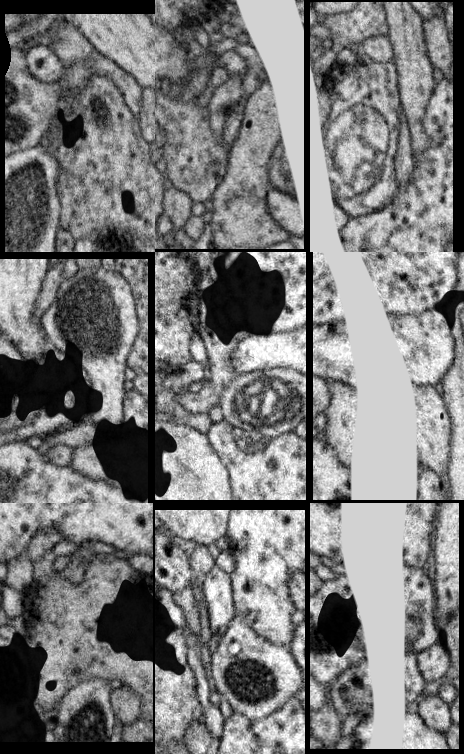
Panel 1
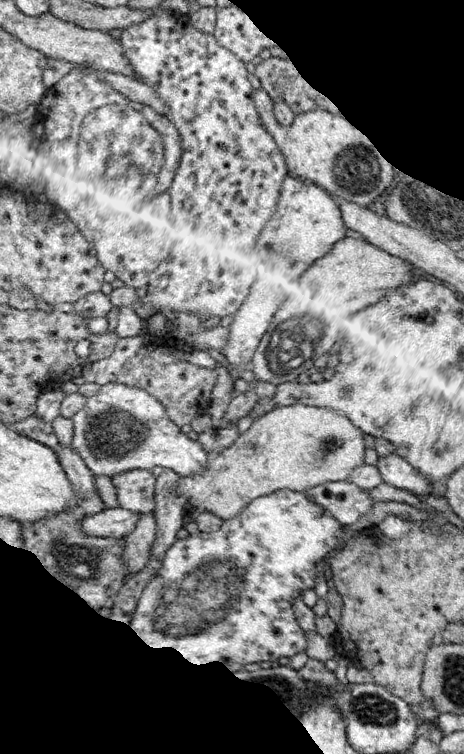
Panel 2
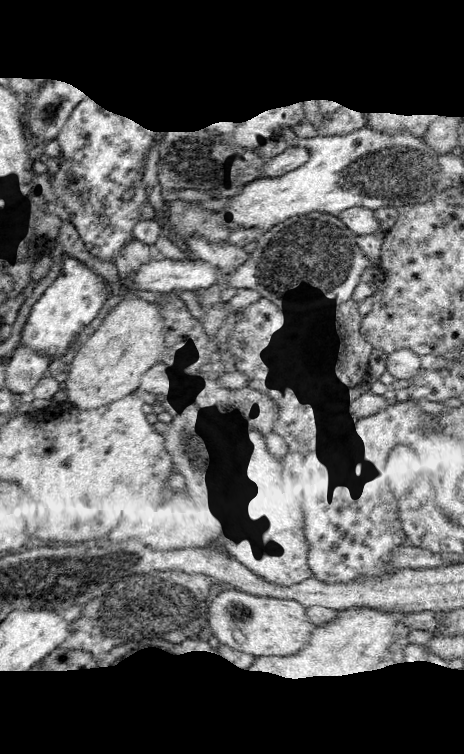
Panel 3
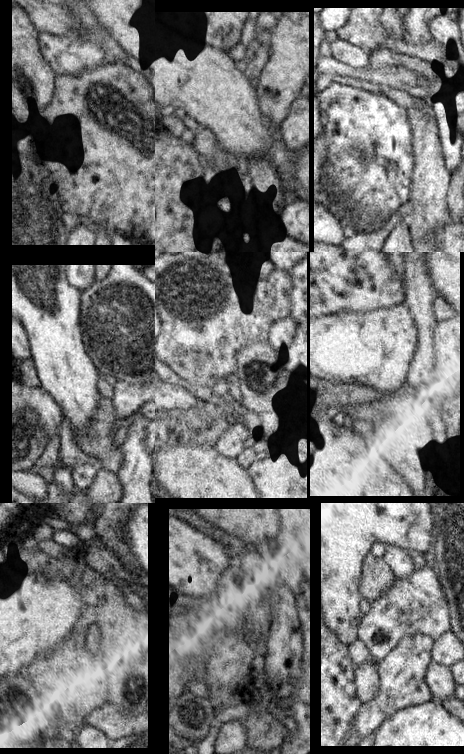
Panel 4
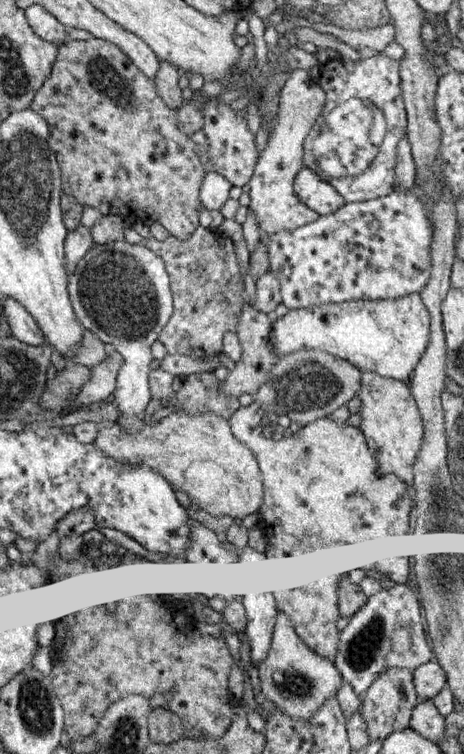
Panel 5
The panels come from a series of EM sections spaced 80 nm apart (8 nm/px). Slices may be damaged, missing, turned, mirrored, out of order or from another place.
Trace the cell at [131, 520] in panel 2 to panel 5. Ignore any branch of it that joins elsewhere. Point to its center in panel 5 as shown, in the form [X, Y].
[25, 327]

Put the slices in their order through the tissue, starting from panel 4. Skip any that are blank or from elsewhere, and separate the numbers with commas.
4, 3, 5, 1, 2

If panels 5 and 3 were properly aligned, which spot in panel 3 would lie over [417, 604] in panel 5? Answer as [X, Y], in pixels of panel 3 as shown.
[9, 549]

